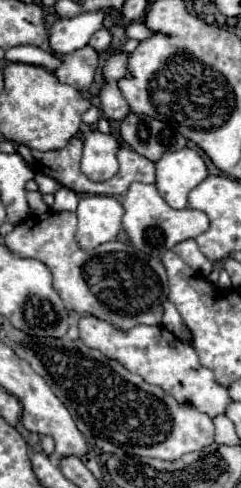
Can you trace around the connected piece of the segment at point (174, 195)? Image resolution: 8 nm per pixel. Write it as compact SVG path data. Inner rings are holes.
M194 148L166 152L156 162L156 188L172 208L186 208L188 192L206 176L206 164Z

